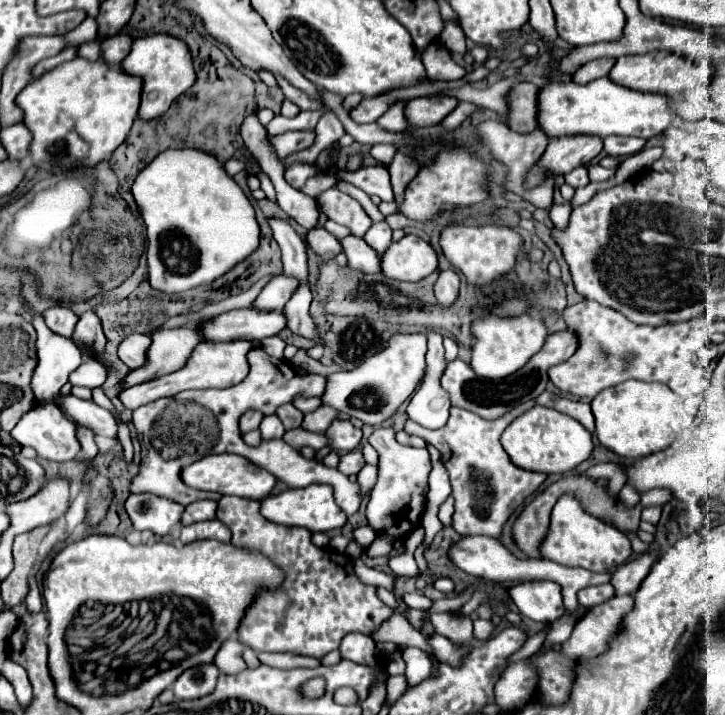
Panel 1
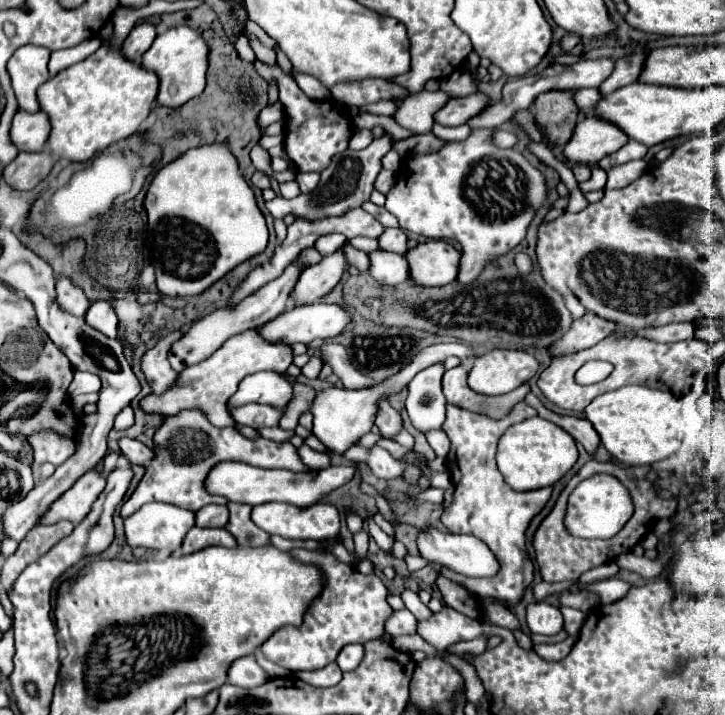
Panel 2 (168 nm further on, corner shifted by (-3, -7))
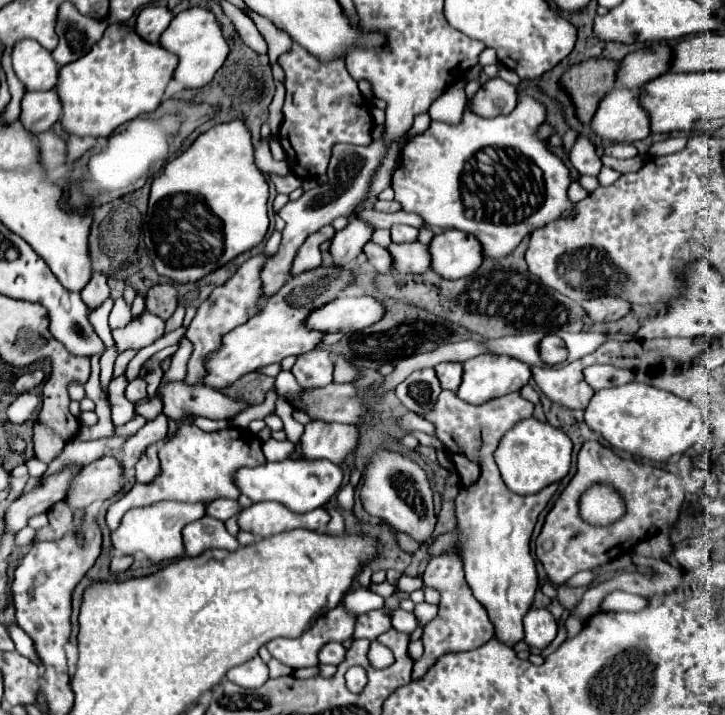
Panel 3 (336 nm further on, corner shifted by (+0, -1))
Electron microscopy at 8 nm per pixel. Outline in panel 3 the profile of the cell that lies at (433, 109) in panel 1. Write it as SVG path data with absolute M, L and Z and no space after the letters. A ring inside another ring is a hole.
M494 77L480 87L474 97L470 99L468 107L478 117L498 117L508 115L518 105L516 87Z

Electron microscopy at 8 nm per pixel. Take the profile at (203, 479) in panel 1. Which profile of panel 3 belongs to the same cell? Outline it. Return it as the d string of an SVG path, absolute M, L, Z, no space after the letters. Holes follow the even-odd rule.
M286 459L278 463L264 463L258 467L242 467L234 473L234 485L246 497L256 501L280 501L294 513L312 511L334 497L342 485L342 469L330 461L310 461L310 459Z

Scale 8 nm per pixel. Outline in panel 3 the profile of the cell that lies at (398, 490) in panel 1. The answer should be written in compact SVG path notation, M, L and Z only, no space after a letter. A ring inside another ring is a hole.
M406 413L406 415L398 417L398 425L400 425L402 429L420 429L420 431L424 431L424 433L428 433L428 435L436 435L436 433L434 433L434 423L422 419L422 417L416 415L416 413Z

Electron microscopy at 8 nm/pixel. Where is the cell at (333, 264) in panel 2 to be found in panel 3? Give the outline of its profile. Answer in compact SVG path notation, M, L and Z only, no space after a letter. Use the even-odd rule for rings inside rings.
M358 217L352 223L348 223L348 227L344 227L342 231L336 231L330 245L332 265L346 267L362 253L362 247L370 241L370 237L372 227L366 227L366 223L362 223Z

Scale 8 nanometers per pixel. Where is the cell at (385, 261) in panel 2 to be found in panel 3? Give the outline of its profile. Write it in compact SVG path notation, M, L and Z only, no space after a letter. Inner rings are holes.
M402 243L402 245L388 245L388 253L392 257L392 271L416 271L424 273L430 267L430 255L426 251L426 245L414 243Z

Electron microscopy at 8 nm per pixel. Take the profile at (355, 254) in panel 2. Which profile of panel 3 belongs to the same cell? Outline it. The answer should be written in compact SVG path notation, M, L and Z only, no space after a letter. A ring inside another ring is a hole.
M368 241L368 243L364 245L364 253L366 253L366 257L368 257L368 263L372 263L378 273L390 271L392 263L390 263L390 255L388 255L388 251L386 251L384 247Z

